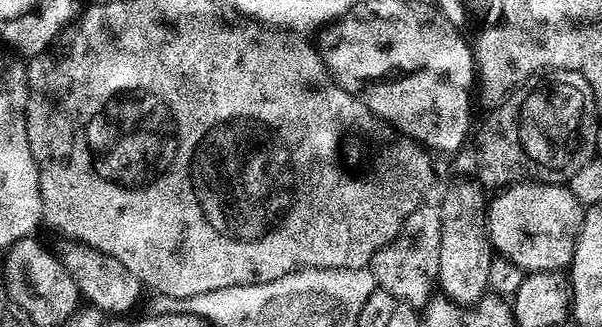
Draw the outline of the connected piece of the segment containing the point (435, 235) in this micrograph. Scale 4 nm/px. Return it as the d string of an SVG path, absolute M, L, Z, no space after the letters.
M423 204L416 212L412 212L397 238L380 252L376 252L372 269L377 289L388 291L396 296L396 300L404 300L409 306L425 307L435 293L438 281L441 231L442 221L435 207Z

